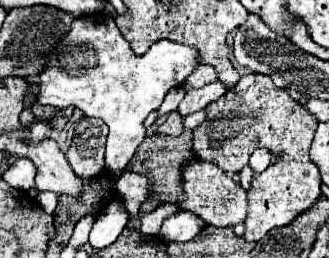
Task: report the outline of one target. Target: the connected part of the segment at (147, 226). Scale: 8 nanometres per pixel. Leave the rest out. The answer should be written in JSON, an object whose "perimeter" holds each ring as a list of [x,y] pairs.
{"perimeter":[[[161,202],[153,212],[149,212],[149,214],[143,216],[143,220],[141,220],[141,232],[147,234],[147,236],[155,236],[155,234],[159,234],[161,222],[163,222],[167,216],[175,214],[175,212],[179,212],[179,206],[177,206],[177,204]]]}

